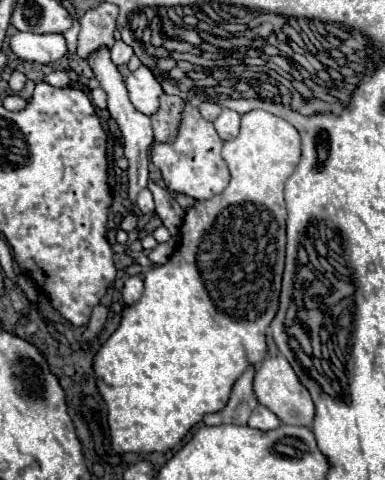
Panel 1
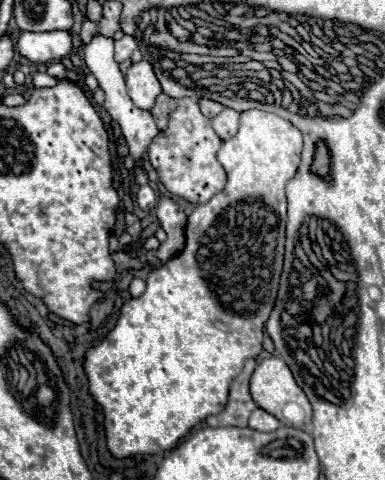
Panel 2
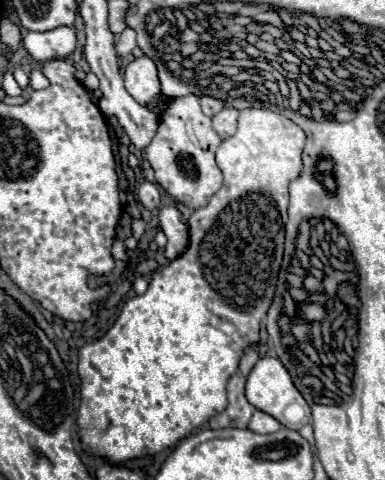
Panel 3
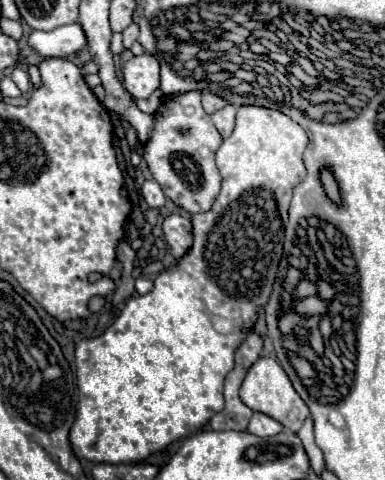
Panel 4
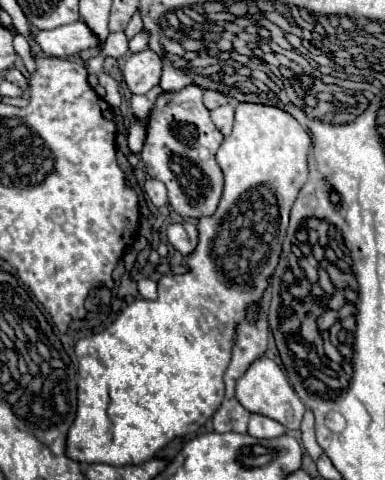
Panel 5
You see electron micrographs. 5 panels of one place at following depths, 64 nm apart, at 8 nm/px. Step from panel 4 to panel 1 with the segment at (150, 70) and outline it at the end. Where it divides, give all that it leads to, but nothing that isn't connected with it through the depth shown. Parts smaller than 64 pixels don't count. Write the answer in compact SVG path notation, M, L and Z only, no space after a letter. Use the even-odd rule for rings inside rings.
M140 64L130 76L126 78L126 88L130 94L130 102L142 114L152 116L158 110L158 98L162 94L162 86L154 78L148 66Z

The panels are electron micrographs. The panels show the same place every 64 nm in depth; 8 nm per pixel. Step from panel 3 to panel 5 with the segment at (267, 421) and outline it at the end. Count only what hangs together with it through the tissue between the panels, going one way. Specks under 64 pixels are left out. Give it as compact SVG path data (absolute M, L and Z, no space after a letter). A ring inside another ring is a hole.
M252 414L250 418L250 424L248 424L248 434L254 436L254 438L260 438L260 440L268 440L268 438L276 438L276 436L282 436L286 432L286 428L268 418L268 416L262 416L262 414Z

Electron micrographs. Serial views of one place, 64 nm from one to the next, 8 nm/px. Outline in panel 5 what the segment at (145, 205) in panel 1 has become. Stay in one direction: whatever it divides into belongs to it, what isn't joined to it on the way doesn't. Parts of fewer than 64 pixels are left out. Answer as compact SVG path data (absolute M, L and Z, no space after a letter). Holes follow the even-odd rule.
M148 178L146 184L144 184L144 192L148 194L148 198L154 206L164 206L166 204L166 186L160 180Z

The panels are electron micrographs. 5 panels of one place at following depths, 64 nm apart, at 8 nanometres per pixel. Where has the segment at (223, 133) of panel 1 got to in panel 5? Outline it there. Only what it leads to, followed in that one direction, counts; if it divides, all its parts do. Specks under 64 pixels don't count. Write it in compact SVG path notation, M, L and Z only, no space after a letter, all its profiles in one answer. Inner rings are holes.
M226 104L226 106L212 110L212 122L224 136L228 136L232 132L232 124L234 124L234 108L230 104Z

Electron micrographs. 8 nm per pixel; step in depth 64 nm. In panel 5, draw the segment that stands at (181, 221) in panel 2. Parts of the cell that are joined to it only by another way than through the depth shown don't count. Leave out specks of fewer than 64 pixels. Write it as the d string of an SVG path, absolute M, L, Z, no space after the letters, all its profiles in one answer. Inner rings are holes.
M186 220L182 224L170 224L168 230L168 240L170 244L184 256L190 256L196 250L196 242L198 242L198 228L194 222Z

